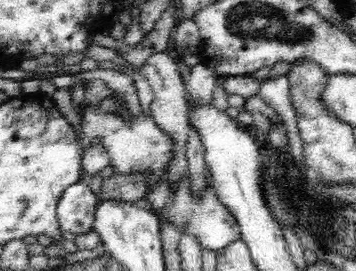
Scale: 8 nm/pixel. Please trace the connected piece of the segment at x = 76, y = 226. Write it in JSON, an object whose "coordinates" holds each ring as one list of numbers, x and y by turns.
{"coordinates":[[80,180,72,184,58,199,57,212,59,228,72,234,87,233,92,230,97,206,97,194]]}

